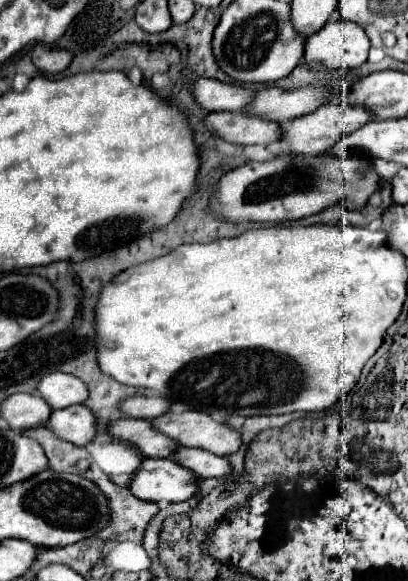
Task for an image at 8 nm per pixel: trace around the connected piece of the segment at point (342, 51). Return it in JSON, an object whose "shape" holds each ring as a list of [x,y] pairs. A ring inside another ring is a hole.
{"shape":[[[329,21],[329,23],[325,23],[325,27],[321,31],[307,37],[303,59],[305,59],[305,65],[311,71],[319,71],[319,69],[355,69],[355,67],[359,67],[367,61],[369,47],[371,47],[369,39],[359,25],[345,23],[345,21]]]}

